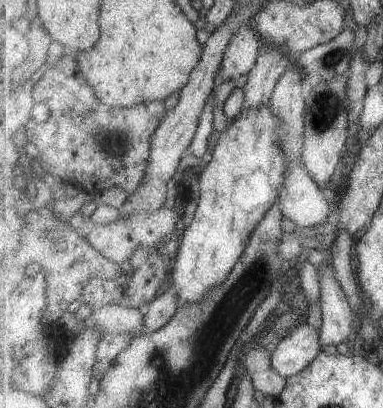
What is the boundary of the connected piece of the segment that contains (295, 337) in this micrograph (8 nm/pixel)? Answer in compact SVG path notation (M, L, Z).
M301 321L272 351L272 364L283 377L301 373L321 353L319 328Z

